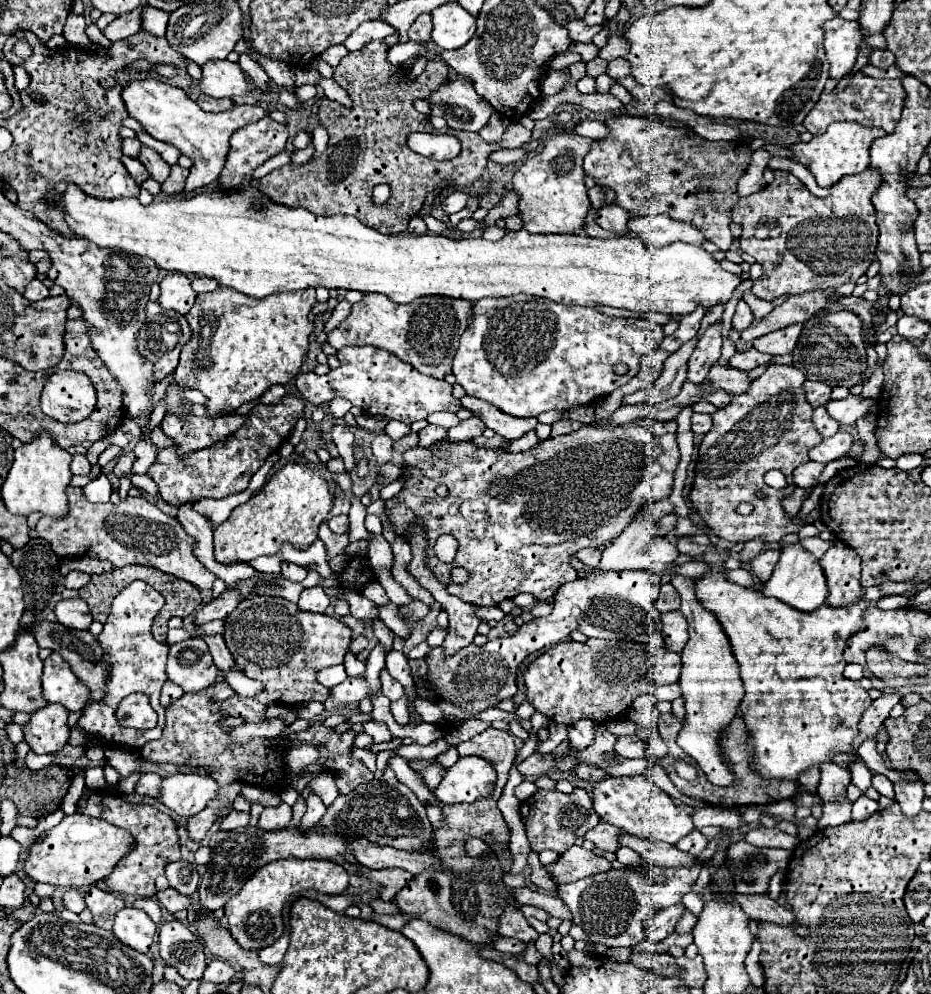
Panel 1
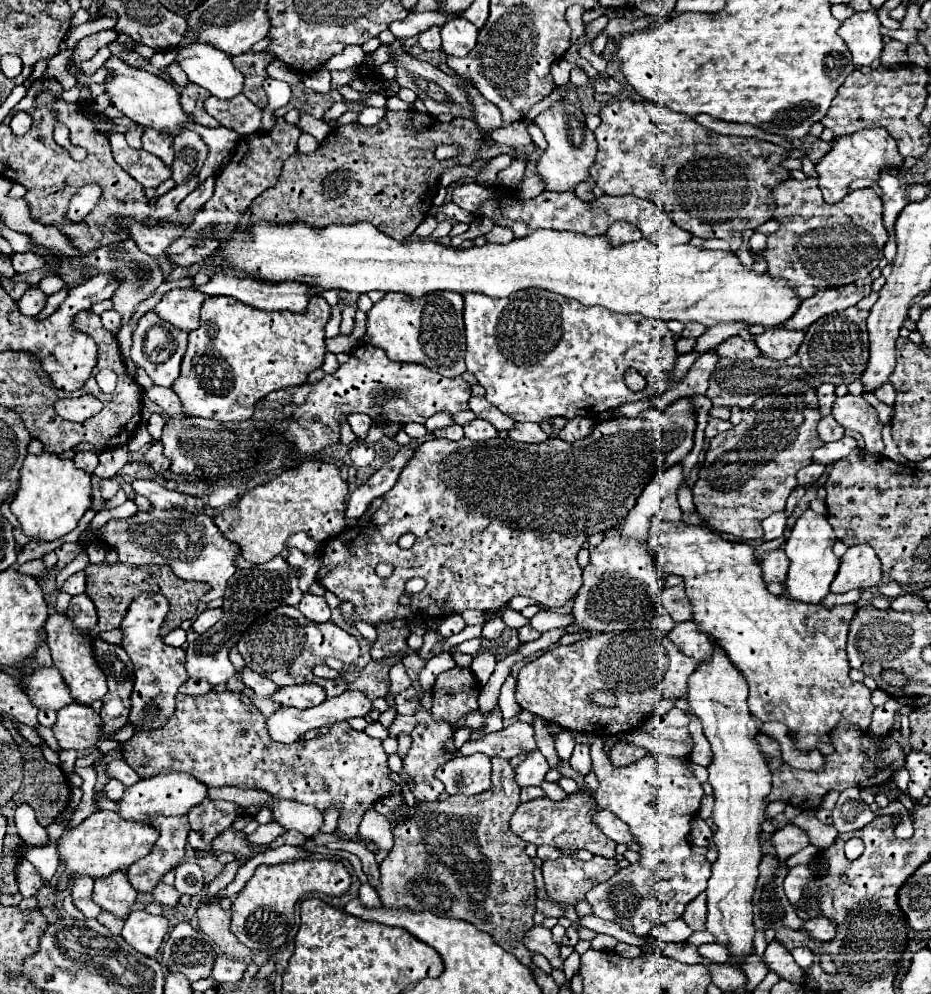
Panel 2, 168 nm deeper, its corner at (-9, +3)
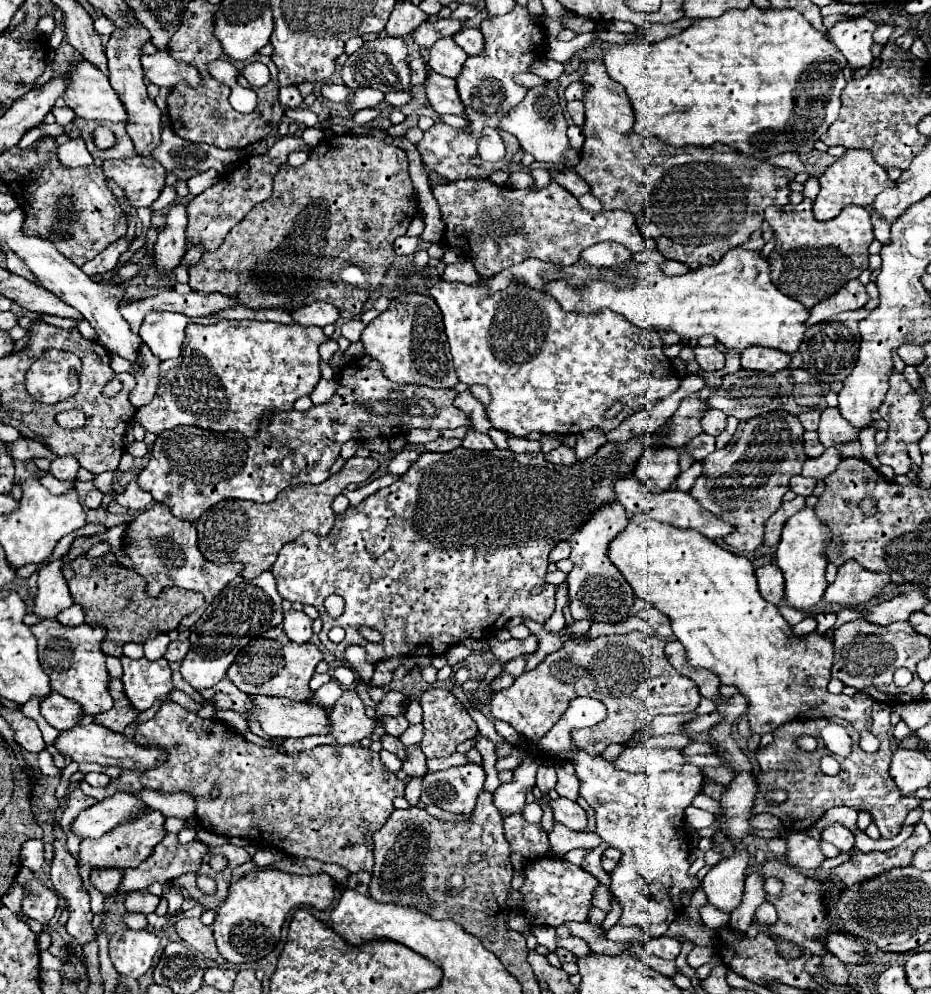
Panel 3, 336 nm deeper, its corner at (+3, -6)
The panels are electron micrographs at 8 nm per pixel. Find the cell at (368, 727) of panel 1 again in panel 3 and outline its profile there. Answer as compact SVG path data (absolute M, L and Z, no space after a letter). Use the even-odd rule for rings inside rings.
M408 725L404 735L400 735L400 741L402 741L404 747L408 747L408 745L414 745L414 743L420 743L422 735L424 735L424 727L422 725Z

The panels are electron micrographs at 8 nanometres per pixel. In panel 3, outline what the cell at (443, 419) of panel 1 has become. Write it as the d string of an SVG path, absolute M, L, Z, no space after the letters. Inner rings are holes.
M410 429L406 433L406 439L412 445L424 445L424 443L428 443L428 441L432 441L436 437L440 437L440 433L434 431L434 429Z

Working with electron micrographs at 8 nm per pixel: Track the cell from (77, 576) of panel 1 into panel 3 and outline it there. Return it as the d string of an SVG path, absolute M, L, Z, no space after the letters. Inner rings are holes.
M52 561L38 569L38 593L34 601L34 613L40 619L52 619L60 611L74 605L72 595L68 595L68 583L60 571L62 561Z

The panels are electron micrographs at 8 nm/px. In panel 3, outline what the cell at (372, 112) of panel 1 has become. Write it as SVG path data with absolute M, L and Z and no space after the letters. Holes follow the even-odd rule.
M328 135L324 137L314 149L310 149L310 157L304 165L300 167L290 167L288 163L284 163L284 167L280 167L280 171L276 173L276 179L274 179L274 193L268 201L264 203L258 203L242 221L240 225L236 225L224 239L224 243L216 249L216 251L206 251L202 255L202 259L188 271L190 273L190 281L188 285L194 289L194 291L202 291L202 293L212 293L212 291L222 291L226 295L236 295L240 299L240 303L244 307L250 307L250 309L296 309L304 303L312 303L312 301L328 301L332 305L338 307L340 311L340 317L342 319L354 319L356 315L362 313L362 307L364 307L364 301L370 297L372 291L364 291L364 289L356 289L356 287L350 287L350 285L344 285L340 279L338 279L338 271L342 269L342 265L346 261L350 263L358 263L362 267L368 269L370 273L370 285L376 289L382 285L384 281L384 275L390 267L390 263L394 261L396 253L394 253L394 239L400 237L400 235L406 235L408 227L410 227L410 221L418 215L418 197L416 197L416 189L412 185L412 179L410 179L410 173L408 173L408 155L404 149L392 145L392 143L386 143L386 141L380 141L376 137L370 137L370 135L364 135L362 139L358 137L344 137L344 135Z

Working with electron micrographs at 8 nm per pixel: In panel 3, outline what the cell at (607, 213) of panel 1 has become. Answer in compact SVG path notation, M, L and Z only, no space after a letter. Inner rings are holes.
M598 243L598 245L592 245L588 247L584 253L582 253L582 259L594 267L612 267L616 263L622 263L622 261L628 261L632 257L632 253L620 245L620 243Z

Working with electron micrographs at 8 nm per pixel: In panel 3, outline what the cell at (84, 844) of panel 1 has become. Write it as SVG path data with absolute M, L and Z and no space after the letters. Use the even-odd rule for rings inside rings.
M148 809L148 813L142 819L122 823L120 827L102 835L100 839L82 839L76 863L78 865L90 865L92 869L128 869L128 867L136 867L152 853L152 849L166 835L164 819L166 817L160 811Z

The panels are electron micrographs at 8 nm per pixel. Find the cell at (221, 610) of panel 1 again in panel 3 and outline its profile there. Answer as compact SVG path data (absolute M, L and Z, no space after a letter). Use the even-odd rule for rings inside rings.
M186 639L186 641L172 641L170 645L168 645L168 649L166 649L166 653L164 653L164 657L168 659L168 661L180 661L180 659L184 659L184 655L188 653L188 647L190 647L190 641Z

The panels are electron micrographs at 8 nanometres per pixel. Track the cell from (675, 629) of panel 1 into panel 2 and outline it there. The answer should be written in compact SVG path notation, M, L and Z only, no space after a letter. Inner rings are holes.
M692 620L676 624L668 636L674 646L678 646L680 652L684 652L686 656L696 658L698 662L710 662L714 654L714 644L708 640L706 634L700 634L696 630L696 624Z

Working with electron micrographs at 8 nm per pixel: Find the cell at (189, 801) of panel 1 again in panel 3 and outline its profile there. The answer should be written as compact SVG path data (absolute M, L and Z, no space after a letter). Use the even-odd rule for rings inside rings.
M120 793L112 795L96 805L84 809L80 817L74 821L72 829L78 837L98 839L120 823L128 823L130 819L144 817L148 805L136 793Z

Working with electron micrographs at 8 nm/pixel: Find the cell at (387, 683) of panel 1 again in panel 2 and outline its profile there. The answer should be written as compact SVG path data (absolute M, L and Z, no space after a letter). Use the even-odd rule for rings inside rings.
M408 688L408 690L404 690L404 692L400 692L398 696L396 696L396 710L398 710L398 714L416 714L418 712L418 700L420 700L420 696L418 696L418 692L416 692L416 688Z

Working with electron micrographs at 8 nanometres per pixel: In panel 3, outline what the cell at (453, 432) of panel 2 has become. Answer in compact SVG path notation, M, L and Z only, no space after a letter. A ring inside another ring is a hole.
M438 437L438 439L434 439L434 441L430 441L430 443L426 443L426 451L452 451L452 449L456 449L456 447L460 447L462 445L462 441L460 439L446 439L446 437Z

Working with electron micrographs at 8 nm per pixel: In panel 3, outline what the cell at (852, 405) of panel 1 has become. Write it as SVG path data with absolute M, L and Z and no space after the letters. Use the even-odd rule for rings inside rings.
M828 407L822 411L820 427L818 427L820 443L824 447L832 447L836 443L846 443L846 441L858 441L860 431L852 427L838 411L838 407Z

